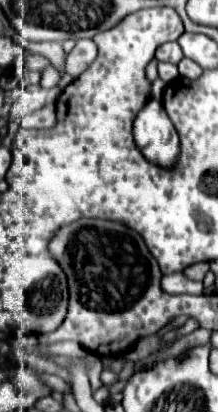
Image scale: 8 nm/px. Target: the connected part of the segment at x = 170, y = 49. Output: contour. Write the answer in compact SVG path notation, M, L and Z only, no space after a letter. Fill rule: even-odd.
M167 42L167 44L161 44L155 52L155 58L157 60L163 60L163 62L171 62L171 64L177 64L181 58L183 58L183 52L181 52L181 46L177 42Z

